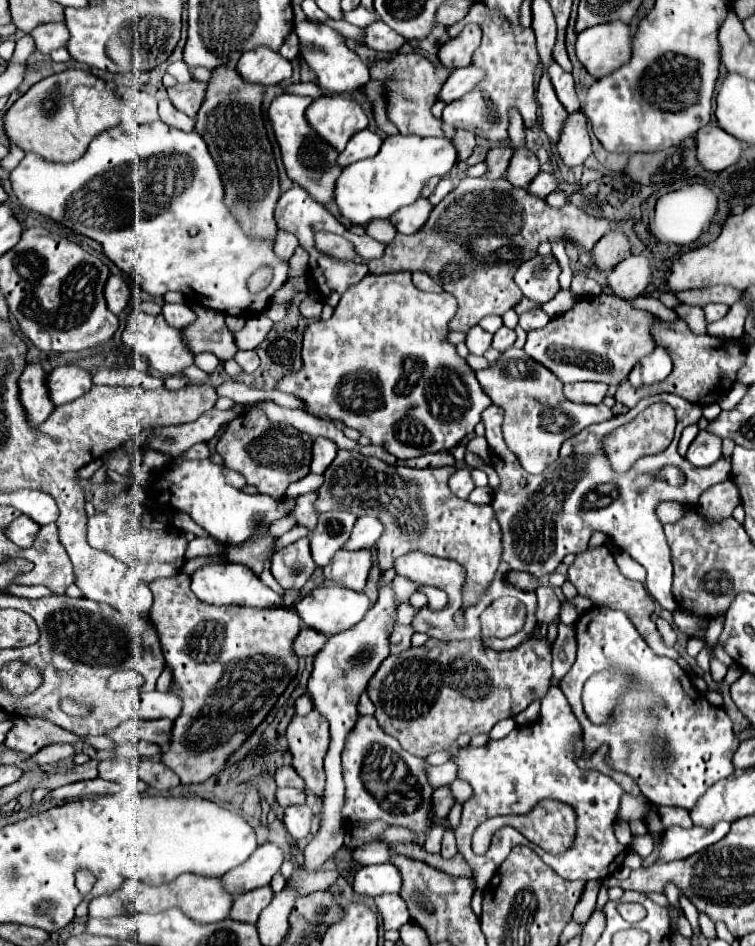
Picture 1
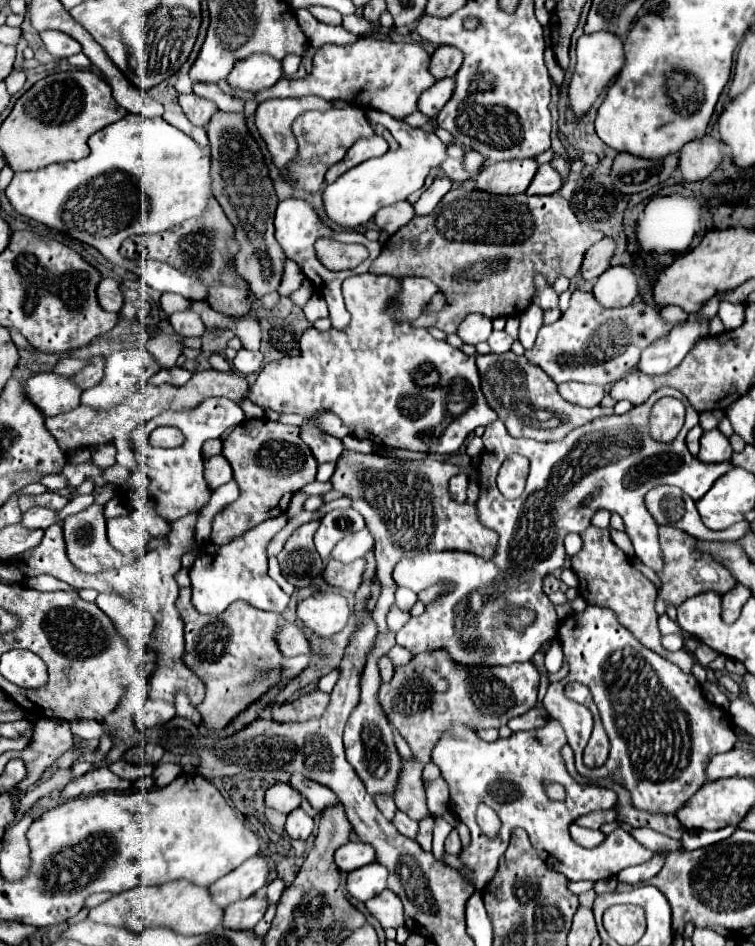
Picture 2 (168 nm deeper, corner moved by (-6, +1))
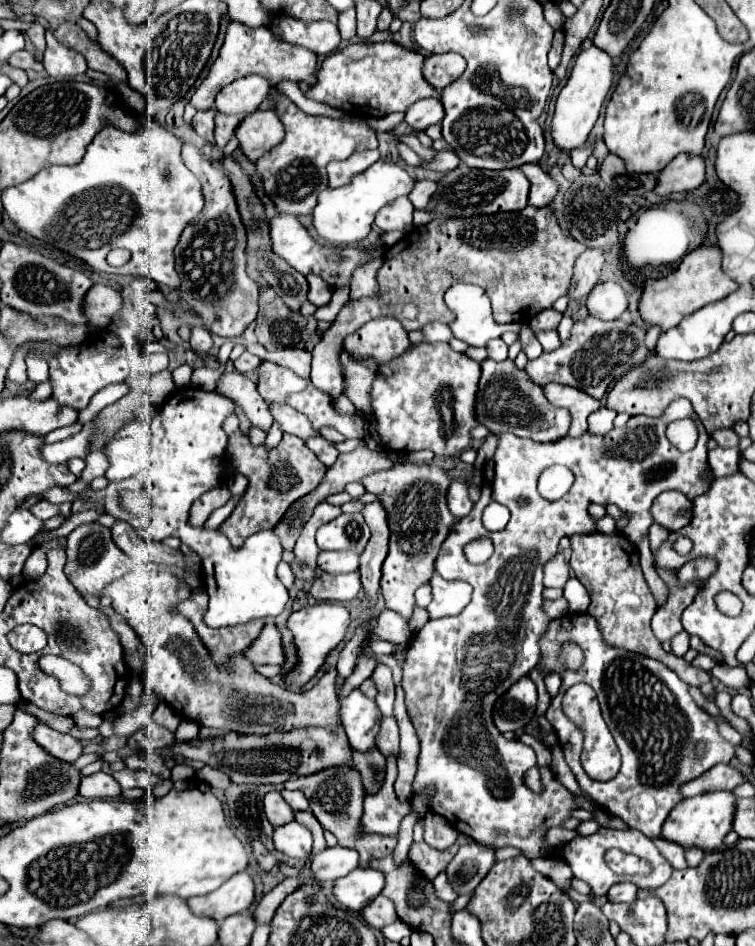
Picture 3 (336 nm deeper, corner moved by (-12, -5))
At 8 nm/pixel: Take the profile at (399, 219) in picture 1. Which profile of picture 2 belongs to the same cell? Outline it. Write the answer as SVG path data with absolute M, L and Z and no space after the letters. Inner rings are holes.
M399 201L393 207L383 207L375 215L375 223L381 231L387 231L389 235L397 233L401 227L405 227L415 217L415 209L409 201Z

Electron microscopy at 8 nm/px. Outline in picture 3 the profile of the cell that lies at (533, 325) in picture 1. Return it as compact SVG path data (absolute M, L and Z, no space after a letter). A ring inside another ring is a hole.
M521 325L519 329L519 341L521 341L521 351L527 355L527 359L537 359L541 355L541 343L533 335L529 325Z

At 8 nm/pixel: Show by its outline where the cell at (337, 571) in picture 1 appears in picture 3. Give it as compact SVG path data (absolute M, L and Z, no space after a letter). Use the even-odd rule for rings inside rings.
M319 573L315 577L313 585L309 587L309 595L321 601L351 601L357 597L361 589L359 573L343 573L343 575L331 575L331 573Z

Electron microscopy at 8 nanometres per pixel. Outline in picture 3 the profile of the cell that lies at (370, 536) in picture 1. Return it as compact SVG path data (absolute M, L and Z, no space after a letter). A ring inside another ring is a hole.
M321 551L319 569L325 573L351 573L359 569L359 555L353 551Z

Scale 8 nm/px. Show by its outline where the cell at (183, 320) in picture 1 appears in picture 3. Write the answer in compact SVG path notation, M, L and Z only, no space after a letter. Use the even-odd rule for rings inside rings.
M193 327L191 331L193 331L193 333L191 333L191 341L189 341L191 349L193 349L195 353L199 353L199 355L209 353L211 347L213 347L211 333L209 333L205 327Z

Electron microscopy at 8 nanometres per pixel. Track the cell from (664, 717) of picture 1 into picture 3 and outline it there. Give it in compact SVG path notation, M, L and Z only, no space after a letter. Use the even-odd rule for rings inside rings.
M567 613L565 617L551 619L551 625L547 625L547 633L543 633L539 647L541 655L537 667L541 667L545 673L551 673L555 667L559 667L557 671L563 683L559 691L561 695L575 683L587 683L593 687L609 731L621 751L621 769L617 777L611 781L593 781L579 763L581 747L571 747L567 733L555 725L557 707L553 697L545 715L557 729L559 745L565 753L569 769L579 783L579 789L587 793L603 811L609 811L611 815L623 819L629 827L635 827L645 837L659 837L661 825L667 819L669 811L681 801L679 787L685 781L691 781L709 771L713 765L729 763L733 759L735 747L719 735L715 721L695 705L687 691L687 683L683 683L675 671L671 671L661 661L649 659L645 655L609 647L597 629L597 621L589 613ZM565 641L577 641L585 653L585 663L579 671L569 671L559 663L561 643ZM701 739L707 741L705 757L697 757L695 753L695 745Z

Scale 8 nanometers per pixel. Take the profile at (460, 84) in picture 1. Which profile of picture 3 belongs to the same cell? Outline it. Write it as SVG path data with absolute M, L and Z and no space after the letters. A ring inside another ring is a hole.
M423 99L417 101L415 105L411 105L411 109L407 109L405 113L405 123L413 129L427 129L429 125L441 123L445 111L439 99Z

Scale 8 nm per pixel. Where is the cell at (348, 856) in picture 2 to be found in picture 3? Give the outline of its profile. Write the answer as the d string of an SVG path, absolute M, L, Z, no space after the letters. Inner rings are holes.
M327 847L311 859L311 871L317 881L335 881L357 869L359 853L347 847Z

